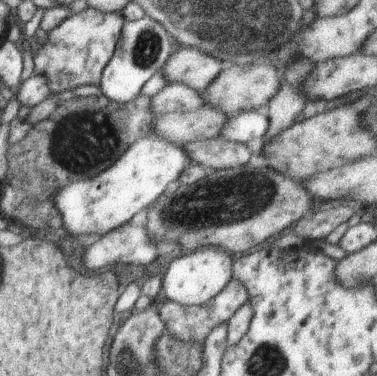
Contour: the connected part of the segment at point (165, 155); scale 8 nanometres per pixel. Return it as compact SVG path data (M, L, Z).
M154 135L135 140L114 164L88 180L74 181L53 194L58 222L72 236L106 234L128 223L134 214L148 208L164 192L178 184L180 173L191 162L183 147Z

